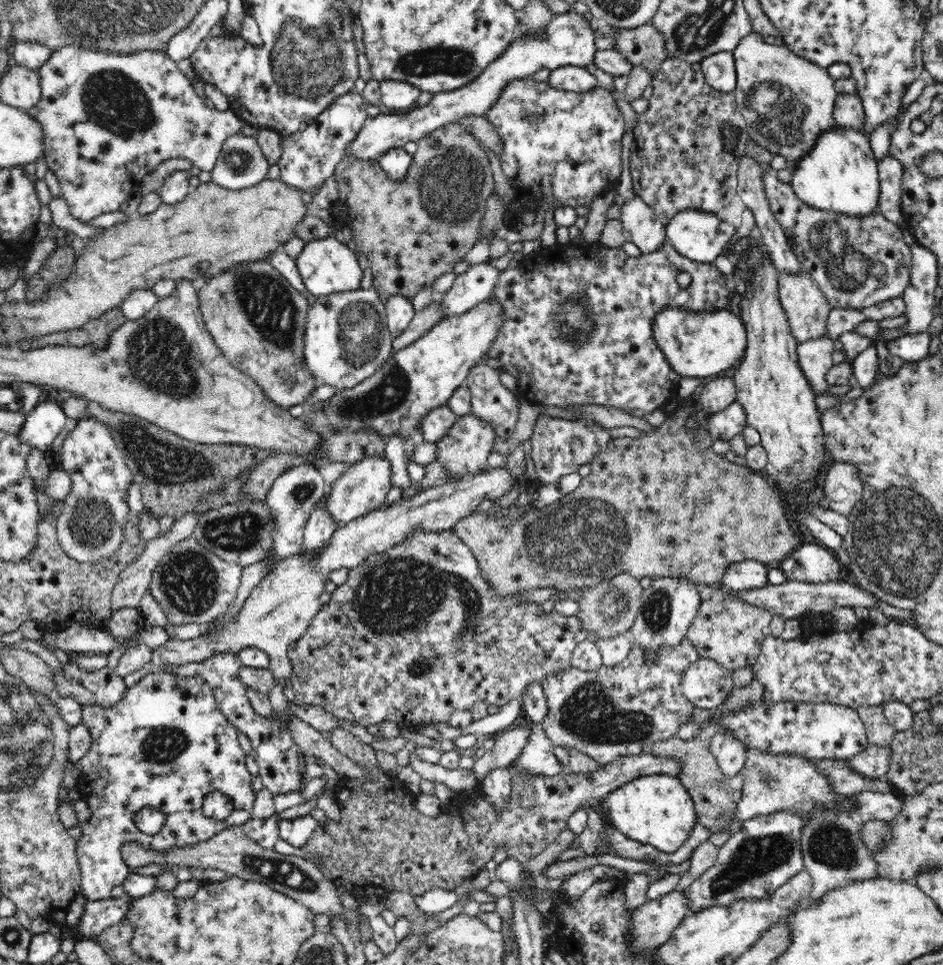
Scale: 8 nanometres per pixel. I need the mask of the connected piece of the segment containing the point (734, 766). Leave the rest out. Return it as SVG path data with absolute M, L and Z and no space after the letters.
M718 731L710 740L710 751L724 775L736 780L746 762L745 746L728 731Z

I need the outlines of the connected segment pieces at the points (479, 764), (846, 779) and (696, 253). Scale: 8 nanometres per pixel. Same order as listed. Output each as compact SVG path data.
M519 722L495 736L495 743L491 751L477 759L471 769L478 782L494 768L512 766L519 758L520 751L526 746L530 733L531 725Z
M814 759L818 770L824 773L824 778L830 781L834 791L838 795L850 797L855 794L872 793L890 793L890 785L885 778L871 779L860 775L852 769L848 759Z
M694 209L680 210L665 225L665 234L673 247L682 256L699 263L714 263L714 260L723 254L724 247L728 244L731 236L734 236L735 230L733 225L718 219L715 213Z

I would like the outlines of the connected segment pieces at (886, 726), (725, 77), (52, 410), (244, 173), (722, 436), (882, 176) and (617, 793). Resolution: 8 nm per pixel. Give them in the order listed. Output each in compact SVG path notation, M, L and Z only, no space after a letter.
M864 705L858 707L856 711L865 724L866 738L869 744L890 747L897 730L895 726L886 719L884 707L882 707L882 705Z
M720 52L699 62L705 81L716 90L732 93L737 83L733 52Z
M54 402L39 403L26 416L26 422L18 434L18 441L26 450L46 452L60 431L68 425L66 413Z
M232 134L224 140L222 150L211 170L213 184L229 190L257 186L267 178L270 164L260 152L256 136Z
M735 401L722 412L716 412L706 416L707 430L713 439L726 441L727 443L734 436L741 435L747 426L747 417L744 408Z
M889 154L878 161L880 196L878 196L877 211L896 226L904 228L907 225L902 212L902 177L903 168L900 161Z
M652 774L635 778L619 789L613 790L601 800L601 812L614 829L645 845L652 845L660 852L674 853L688 840L697 822L696 809L688 790L684 788L680 779L668 774Z

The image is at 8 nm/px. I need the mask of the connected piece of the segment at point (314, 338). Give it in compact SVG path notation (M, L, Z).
M375 288L356 289L311 299L306 318L304 363L318 386L350 389L370 378L388 360L394 336L388 330L386 307Z

